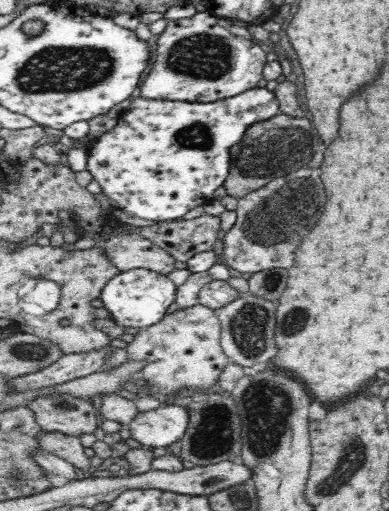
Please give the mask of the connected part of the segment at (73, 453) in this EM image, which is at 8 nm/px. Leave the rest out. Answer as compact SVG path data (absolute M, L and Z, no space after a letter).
M47 432L41 434L39 438L39 447L79 469L90 472L90 458L85 455L84 447L81 445L80 438L63 434L61 432Z

